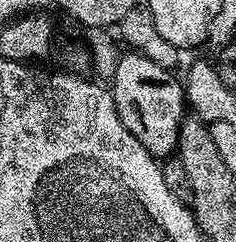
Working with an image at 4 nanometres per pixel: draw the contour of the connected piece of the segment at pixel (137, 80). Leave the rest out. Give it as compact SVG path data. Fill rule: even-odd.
M131 50L125 53L125 56L123 53L117 59L116 69L110 78L110 91L114 98L114 106L118 110L118 118L122 118L122 126L126 126L126 130L130 130L130 134L134 134L134 138L138 138L142 146L146 146L151 156L171 157L180 143L180 123L186 115L184 85L179 79L176 81L172 77L173 73L169 69L158 66L158 62L150 62L150 58Z

